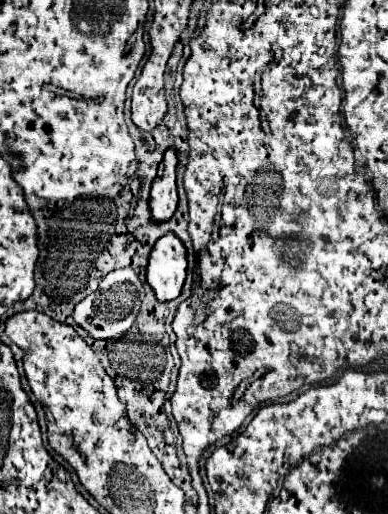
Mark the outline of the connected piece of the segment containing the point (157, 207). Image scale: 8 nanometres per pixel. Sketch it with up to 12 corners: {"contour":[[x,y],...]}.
{"contour":[[167,150],[151,186],[153,222],[167,222],[177,210],[177,154]]}

